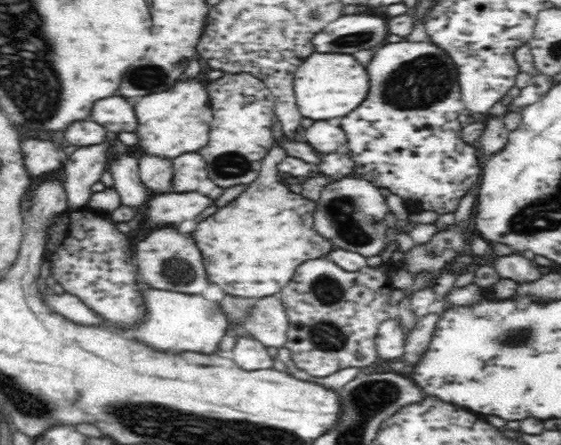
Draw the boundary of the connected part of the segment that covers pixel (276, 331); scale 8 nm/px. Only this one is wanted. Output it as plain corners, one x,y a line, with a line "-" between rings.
278,296
260,298
246,317
244,328
273,353
284,348
288,341
288,317

